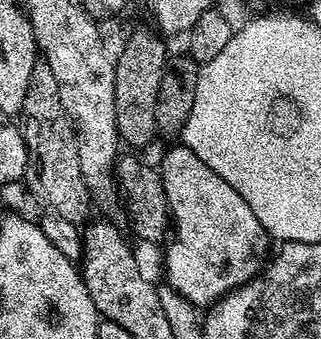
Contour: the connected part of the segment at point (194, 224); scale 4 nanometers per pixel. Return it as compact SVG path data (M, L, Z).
M177 144L170 147L164 159L158 163L158 169L168 201L171 226L168 251L164 254L164 266L168 269L167 285L172 286L195 307L211 307L212 303L219 302L236 287L244 286L264 269L270 254L270 235L264 231L262 224L258 224L258 216L250 212L250 204L246 204L246 200L242 200L242 196L238 196L238 192L234 192L234 188L230 188L230 184L226 184L218 172L202 164L202 160L194 156L189 146Z

